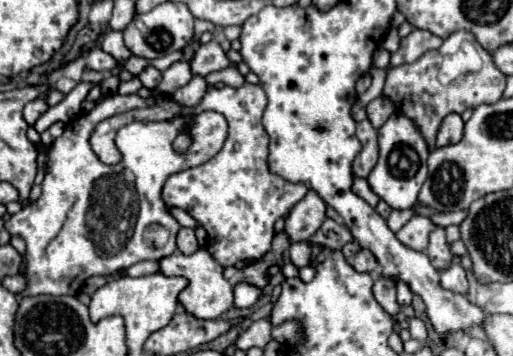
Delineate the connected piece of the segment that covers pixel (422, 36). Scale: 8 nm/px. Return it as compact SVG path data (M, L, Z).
M412 30L406 38L402 38L398 52L392 54L390 66L400 66L400 64L406 64L406 62L414 62L424 52L440 48L442 42L444 42L442 38L438 38L438 36L434 36L426 30Z

